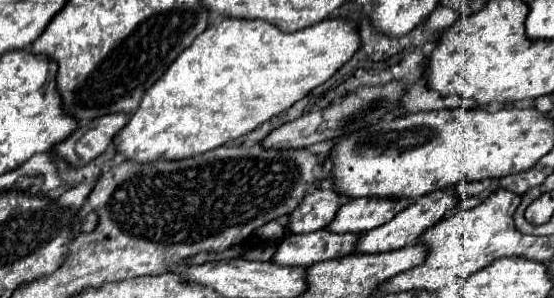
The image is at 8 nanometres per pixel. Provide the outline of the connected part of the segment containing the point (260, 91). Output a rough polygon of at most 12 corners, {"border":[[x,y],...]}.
{"border":[[345,19],[207,27],[115,135],[191,159],[325,83]]}

